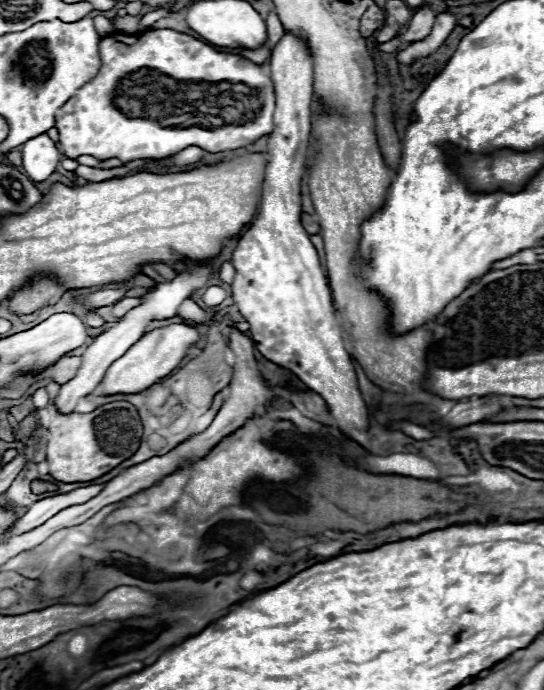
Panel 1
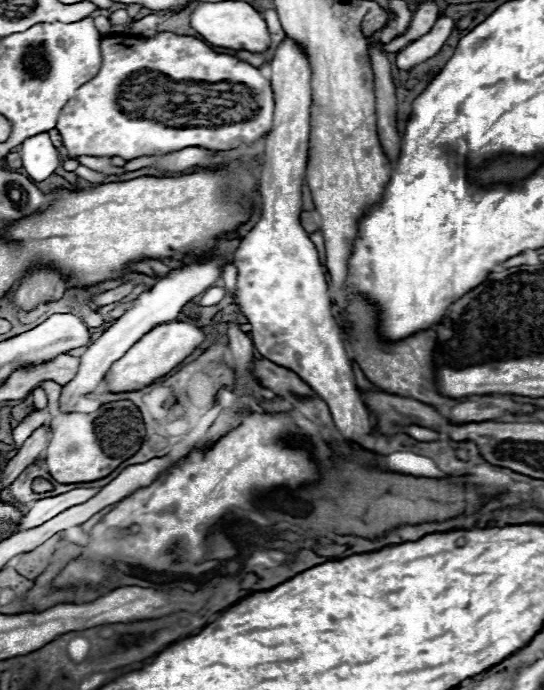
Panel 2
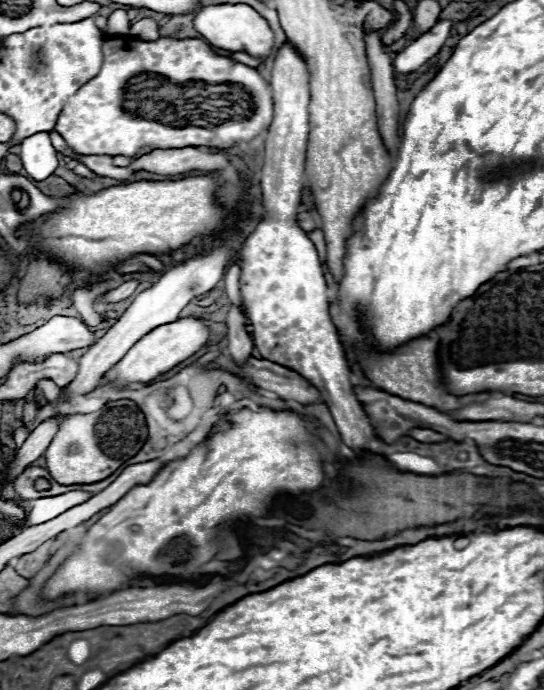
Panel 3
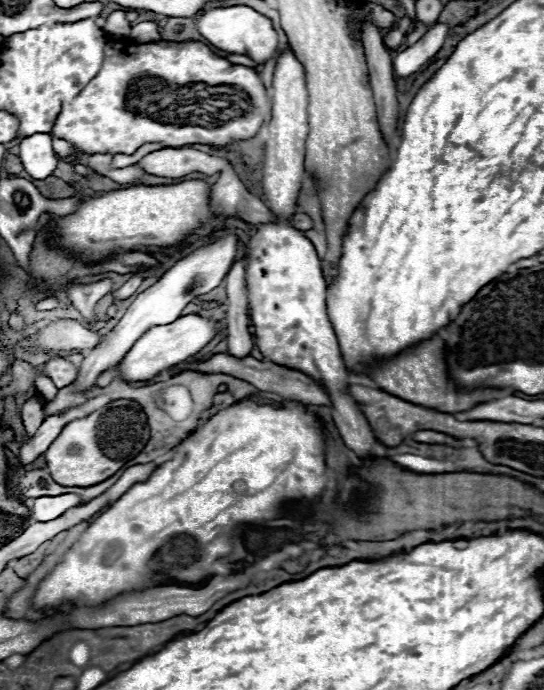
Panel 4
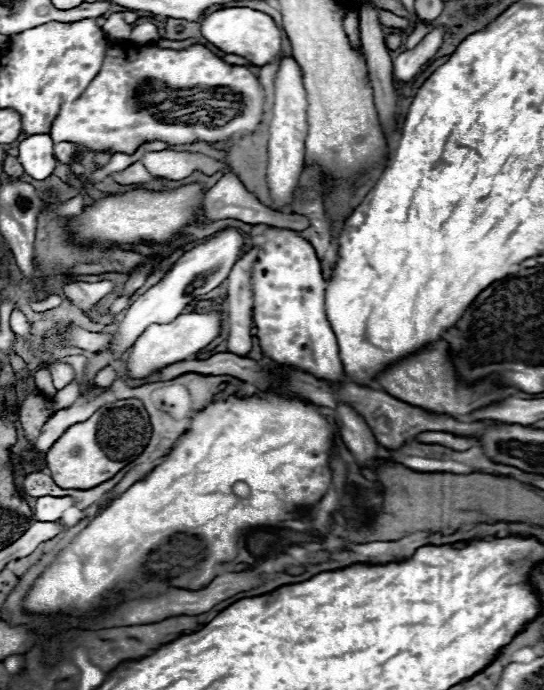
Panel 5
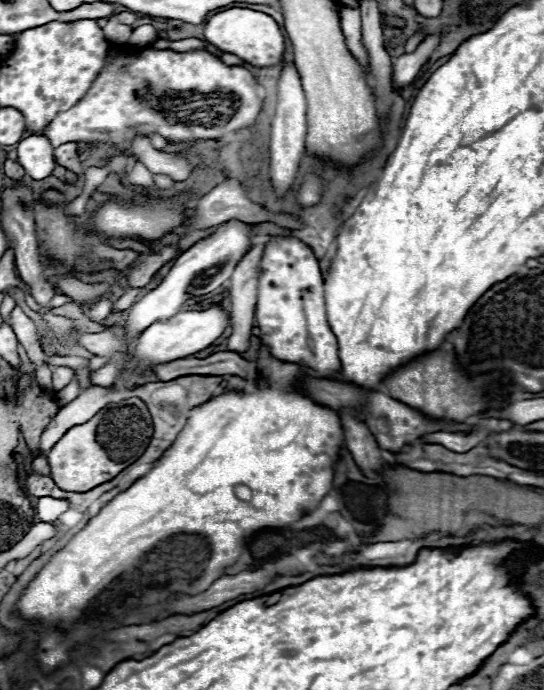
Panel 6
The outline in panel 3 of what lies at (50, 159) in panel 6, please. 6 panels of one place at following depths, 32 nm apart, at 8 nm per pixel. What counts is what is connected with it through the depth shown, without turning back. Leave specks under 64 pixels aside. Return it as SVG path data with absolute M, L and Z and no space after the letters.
M40 132L22 140L20 148L22 148L20 158L24 162L24 170L36 182L52 176L60 164L60 156L54 150L48 132Z

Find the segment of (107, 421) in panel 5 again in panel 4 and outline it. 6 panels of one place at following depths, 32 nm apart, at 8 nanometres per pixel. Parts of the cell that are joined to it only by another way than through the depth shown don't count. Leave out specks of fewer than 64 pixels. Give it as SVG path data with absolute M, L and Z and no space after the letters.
M116 400L90 416L68 422L44 456L52 478L60 486L92 486L118 472L144 448L148 438L150 428L140 404L134 400Z

